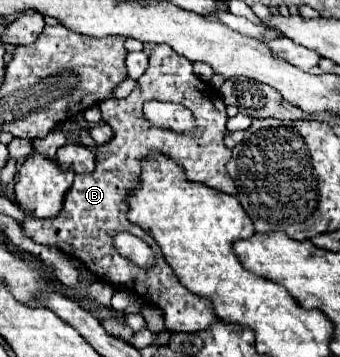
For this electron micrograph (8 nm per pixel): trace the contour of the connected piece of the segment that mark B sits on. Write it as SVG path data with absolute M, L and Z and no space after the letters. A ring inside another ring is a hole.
M145 43L143 49L149 57L147 71L139 77L139 87L131 91L125 99L105 99L99 103L99 109L103 113L103 119L107 125L113 127L115 137L101 145L97 151L97 169L93 173L81 173L75 175L73 187L65 193L63 209L59 215L49 219L37 219L29 211L25 211L25 221L21 223L23 233L41 245L51 245L67 253L69 257L81 261L87 271L91 271L97 279L109 283L111 287L121 287L125 291L135 293L141 301L151 303L163 311L165 325L169 331L203 331L211 327L219 317L215 315L211 301L201 299L201 295L195 295L187 291L173 275L173 269L165 263L165 257L159 249L159 245L153 239L153 251L159 251L157 263L153 269L143 271L137 265L125 261L119 253L113 249L113 237L119 231L129 231L137 235L139 239L149 239L149 235L133 225L127 219L129 203L127 197L131 191L141 187L141 161L151 151L161 151L169 159L173 159L177 165L185 169L185 175L189 181L203 183L207 187L213 187L223 193L235 195L235 183L225 171L225 163L231 159L231 149L223 143L227 133L227 113L225 103L215 95L213 87L209 83L203 83L193 73L193 63L189 59L183 59L179 53L171 51L165 43ZM143 101L169 101L169 103L181 103L189 107L197 119L197 135L187 137L173 131L151 127L143 119Z

